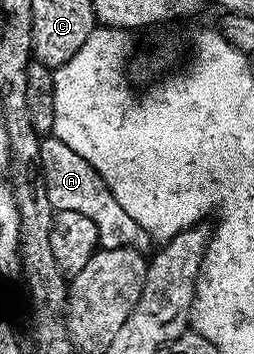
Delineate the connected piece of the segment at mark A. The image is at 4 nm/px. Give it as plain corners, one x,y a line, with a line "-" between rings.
52,135
46,136
41,142
39,169
54,210
79,211
79,215
87,215
87,219
91,219
97,228
100,248
148,250
148,245
151,245
149,232
139,227
139,223
135,223
127,211
123,211
123,203
119,203
108,181
101,177
95,167
91,167
91,163
87,163
87,159
83,159
83,155
75,155
67,143

